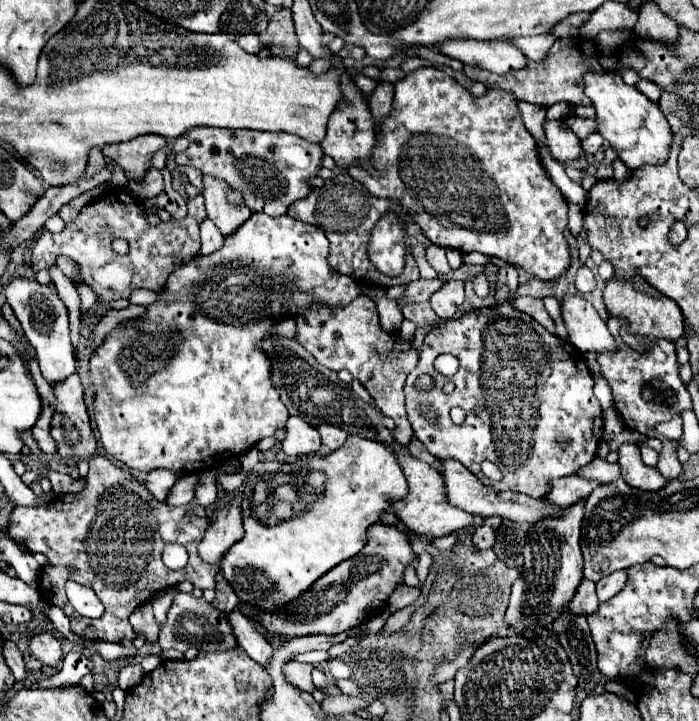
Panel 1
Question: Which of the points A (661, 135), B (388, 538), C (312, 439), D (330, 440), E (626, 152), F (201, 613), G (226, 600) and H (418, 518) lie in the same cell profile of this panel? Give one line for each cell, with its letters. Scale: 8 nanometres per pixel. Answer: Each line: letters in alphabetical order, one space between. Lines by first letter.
A E
B
C
D
F
G
H

